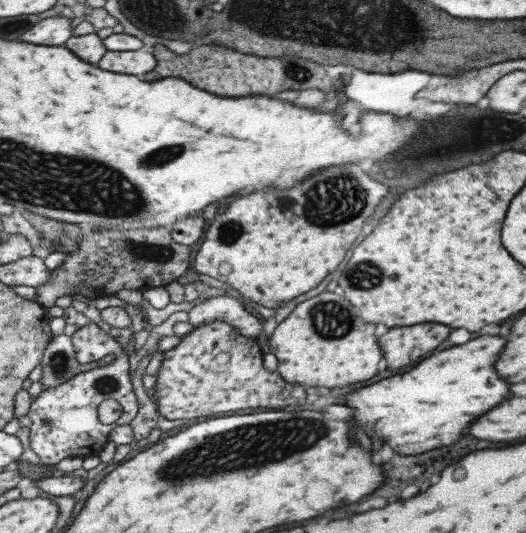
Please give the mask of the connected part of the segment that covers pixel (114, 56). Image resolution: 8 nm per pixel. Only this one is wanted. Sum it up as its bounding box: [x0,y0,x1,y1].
[100,48,158,77]

